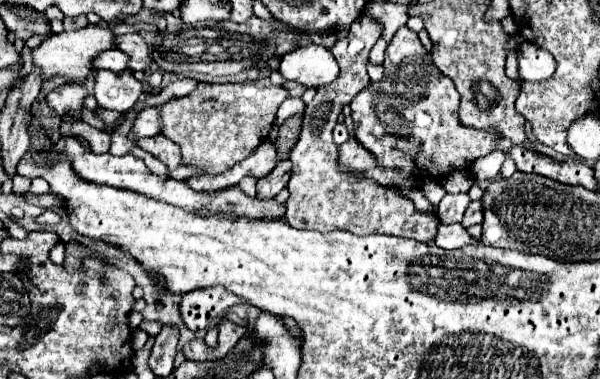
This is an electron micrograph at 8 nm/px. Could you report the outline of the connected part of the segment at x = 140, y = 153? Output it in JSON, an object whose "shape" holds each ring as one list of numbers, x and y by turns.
{"shape":[[136,148,132,154,134,154,134,156,138,156,138,158,142,158,142,160,146,162,146,166,148,166,156,176,160,176,160,178,164,178,164,180,170,180,170,176,168,176,168,168,166,168,164,164,160,164,156,158,152,158,146,150]]}

